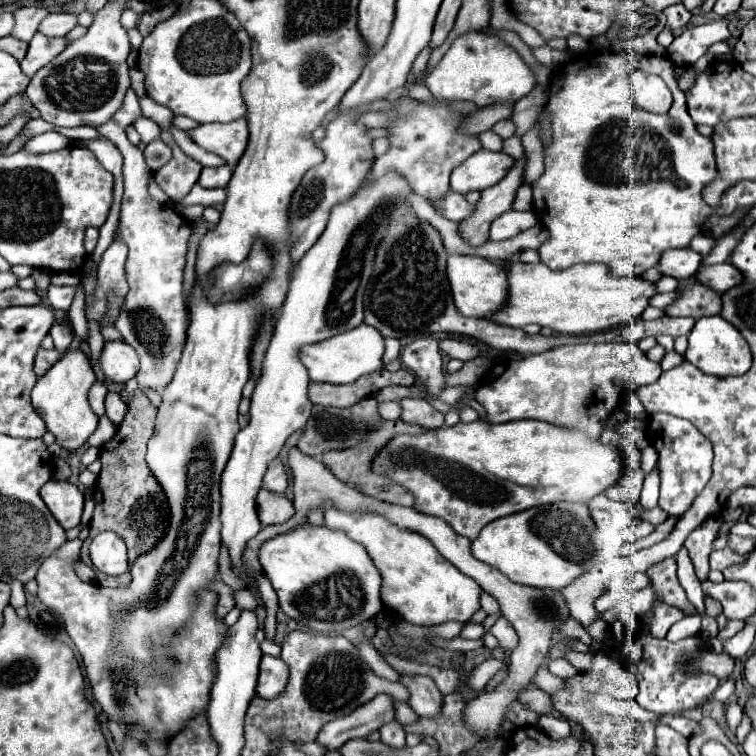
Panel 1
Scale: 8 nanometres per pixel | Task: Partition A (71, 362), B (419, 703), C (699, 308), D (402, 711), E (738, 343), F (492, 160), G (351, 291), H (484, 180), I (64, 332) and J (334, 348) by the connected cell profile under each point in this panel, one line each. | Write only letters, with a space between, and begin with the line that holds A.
A
B
C
D
E
F H
G
I
J

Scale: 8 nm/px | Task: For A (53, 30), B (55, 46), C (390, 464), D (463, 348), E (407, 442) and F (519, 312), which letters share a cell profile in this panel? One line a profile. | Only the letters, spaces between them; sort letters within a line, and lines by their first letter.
A
B
C E
D
F

